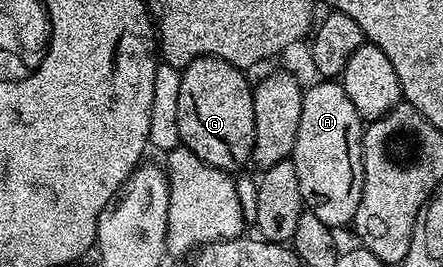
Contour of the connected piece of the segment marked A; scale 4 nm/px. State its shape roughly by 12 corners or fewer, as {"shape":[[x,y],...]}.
{"shape":[[342,83],[303,93],[293,159],[306,211],[340,230],[363,193]]}

